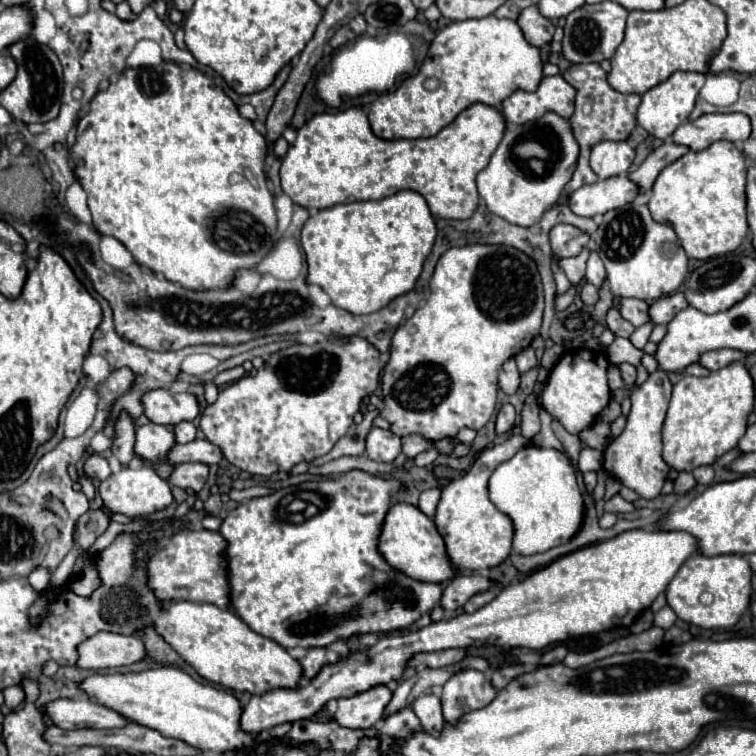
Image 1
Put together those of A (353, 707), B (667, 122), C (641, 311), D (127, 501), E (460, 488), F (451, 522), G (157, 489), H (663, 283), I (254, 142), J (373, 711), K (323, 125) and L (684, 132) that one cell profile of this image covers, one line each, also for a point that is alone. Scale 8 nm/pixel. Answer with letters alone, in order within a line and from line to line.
A J
B
C
D G
E F
H
I
K
L

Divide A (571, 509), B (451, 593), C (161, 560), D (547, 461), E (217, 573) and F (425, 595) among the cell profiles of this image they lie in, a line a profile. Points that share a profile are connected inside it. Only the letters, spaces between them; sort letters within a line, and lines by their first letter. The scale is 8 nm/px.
A D
B
C E
F

